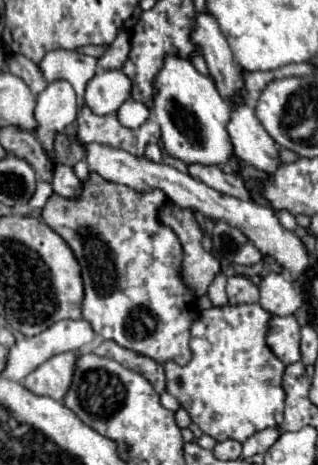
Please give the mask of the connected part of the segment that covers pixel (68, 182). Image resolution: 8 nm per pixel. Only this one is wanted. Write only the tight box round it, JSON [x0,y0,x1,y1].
[52,162,82,200]

